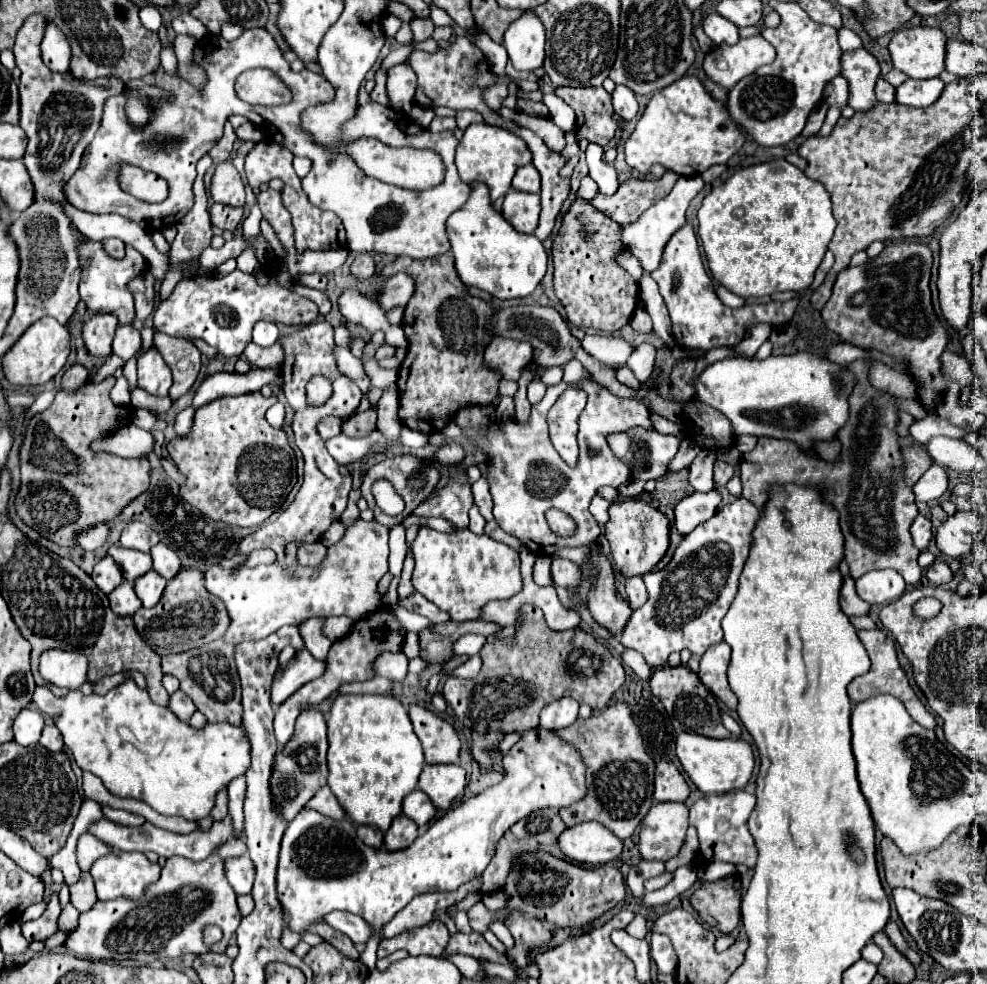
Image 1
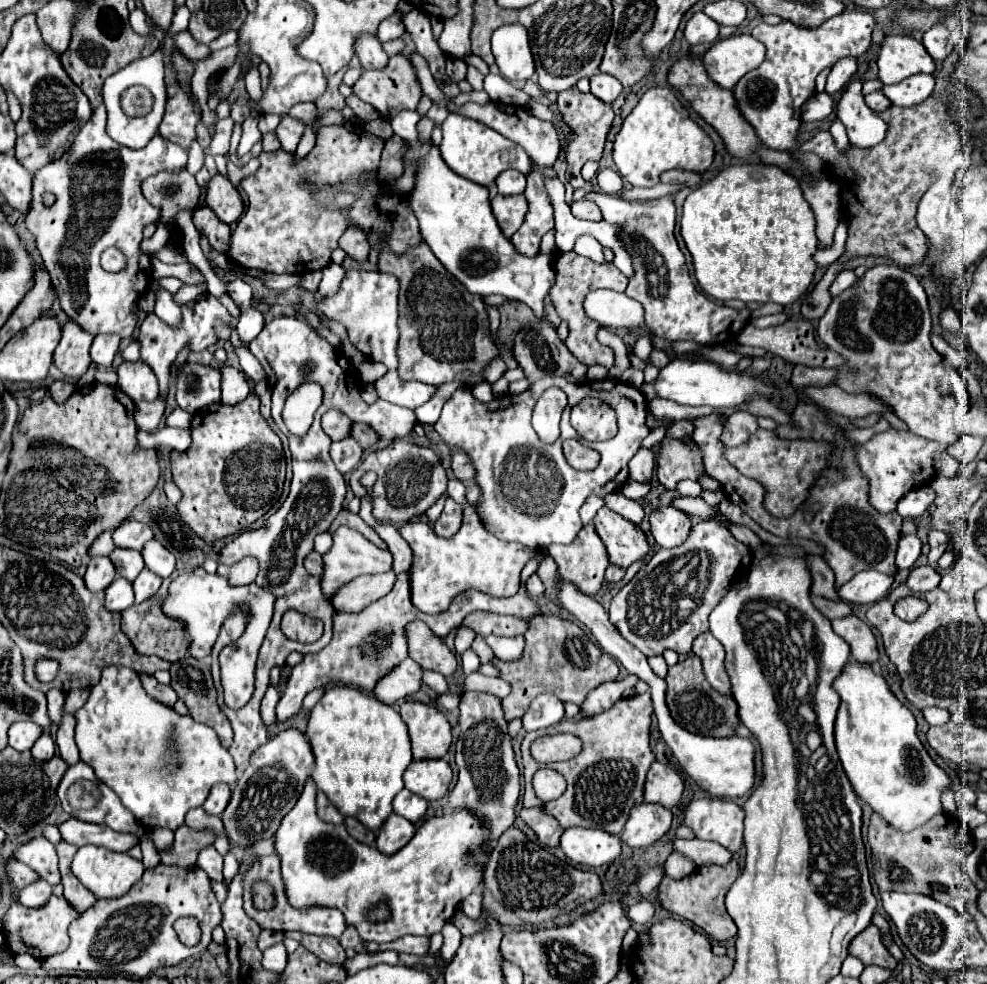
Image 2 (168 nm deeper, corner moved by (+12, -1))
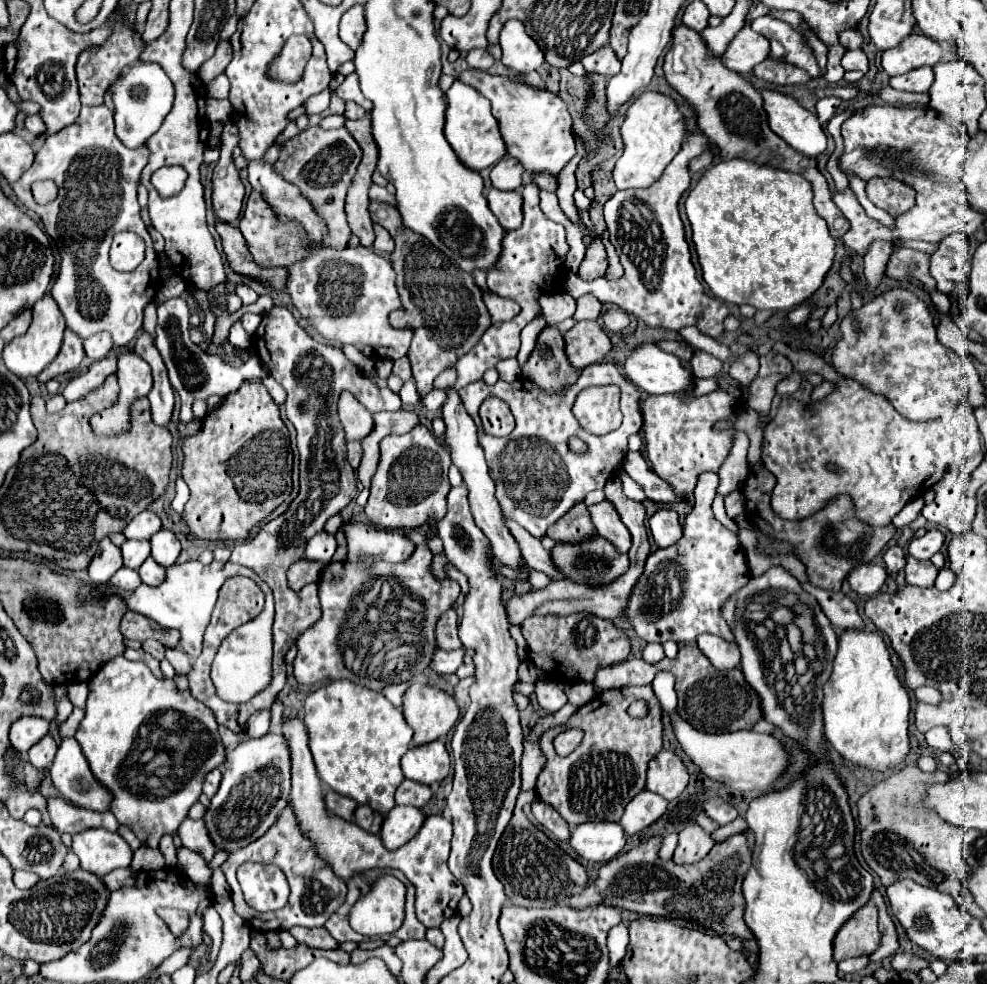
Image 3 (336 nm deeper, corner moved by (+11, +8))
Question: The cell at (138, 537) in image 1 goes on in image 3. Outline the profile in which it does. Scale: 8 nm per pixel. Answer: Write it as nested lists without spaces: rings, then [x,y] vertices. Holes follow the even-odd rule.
[[[145,510],[141,514],[137,514],[125,528],[123,534],[125,538],[133,538],[133,540],[149,540],[157,530],[161,530],[161,520],[157,514]]]

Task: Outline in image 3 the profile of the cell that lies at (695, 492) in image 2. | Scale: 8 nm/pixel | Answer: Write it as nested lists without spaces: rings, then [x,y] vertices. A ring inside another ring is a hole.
[[[705,472],[699,476],[693,492],[695,503],[685,520],[683,538],[669,548],[651,552],[641,578],[631,590],[623,618],[633,624],[637,636],[645,642],[695,642],[703,632],[733,642],[733,634],[721,618],[721,606],[735,590],[745,586],[749,568],[737,534],[713,516],[712,503],[718,485],[717,473]]]

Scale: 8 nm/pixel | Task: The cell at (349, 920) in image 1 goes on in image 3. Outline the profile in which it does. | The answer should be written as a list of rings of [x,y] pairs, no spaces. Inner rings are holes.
[[[287,806],[283,810],[279,820],[257,842],[251,842],[249,846],[245,846],[241,850],[231,852],[229,860],[221,868],[227,876],[229,886],[231,886],[231,898],[235,904],[235,912],[257,932],[289,930],[291,926],[305,926],[305,928],[323,926],[331,918],[331,914],[345,902],[345,896],[347,896],[345,882],[341,878],[337,878],[325,862],[321,862],[317,858],[311,842],[307,842],[307,838],[303,838],[303,834],[299,834],[299,828],[297,828],[295,818],[291,814],[291,806]],[[243,862],[275,864],[285,872],[289,888],[291,888],[291,896],[289,896],[289,902],[285,908],[275,910],[275,912],[257,912],[245,902],[245,898],[241,894],[241,886],[237,882],[237,868]]]

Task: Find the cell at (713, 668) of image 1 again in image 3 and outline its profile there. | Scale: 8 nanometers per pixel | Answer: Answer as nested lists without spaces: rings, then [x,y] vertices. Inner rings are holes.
[[[701,634],[697,638],[697,646],[717,670],[733,670],[739,666],[739,648],[717,634]]]

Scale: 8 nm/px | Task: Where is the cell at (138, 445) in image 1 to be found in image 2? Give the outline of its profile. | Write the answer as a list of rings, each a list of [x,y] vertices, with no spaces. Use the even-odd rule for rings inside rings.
[[[164,427],[156,433],[138,433],[142,447],[170,447],[179,452],[187,450],[192,444],[189,429]]]

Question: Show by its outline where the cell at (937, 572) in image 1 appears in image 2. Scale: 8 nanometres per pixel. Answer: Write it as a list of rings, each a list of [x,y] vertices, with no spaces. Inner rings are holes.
[[[922,565],[922,567],[914,567],[910,569],[910,575],[906,579],[906,585],[914,591],[914,593],[926,593],[936,589],[940,583],[940,575],[934,571],[934,567],[930,565]]]

